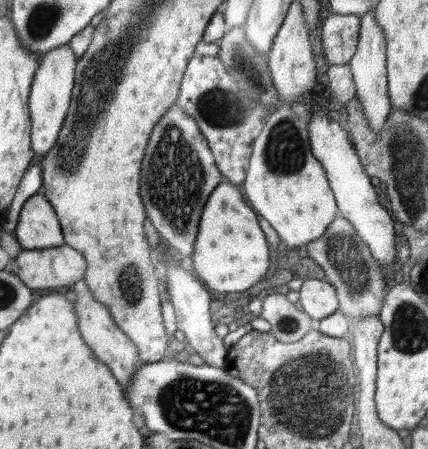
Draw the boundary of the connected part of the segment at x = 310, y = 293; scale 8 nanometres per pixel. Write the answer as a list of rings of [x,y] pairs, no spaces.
[[[307,278],[298,292],[303,311],[314,321],[325,319],[338,310],[336,289],[326,280]]]

